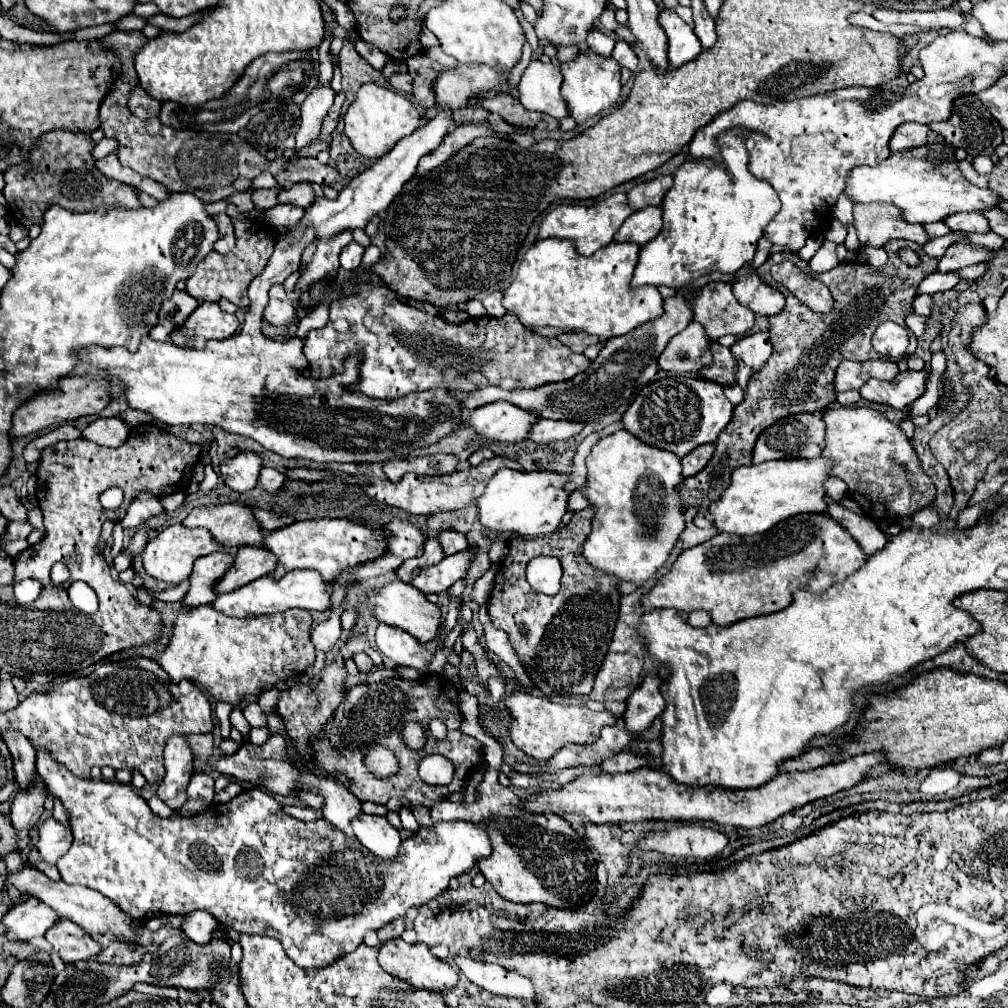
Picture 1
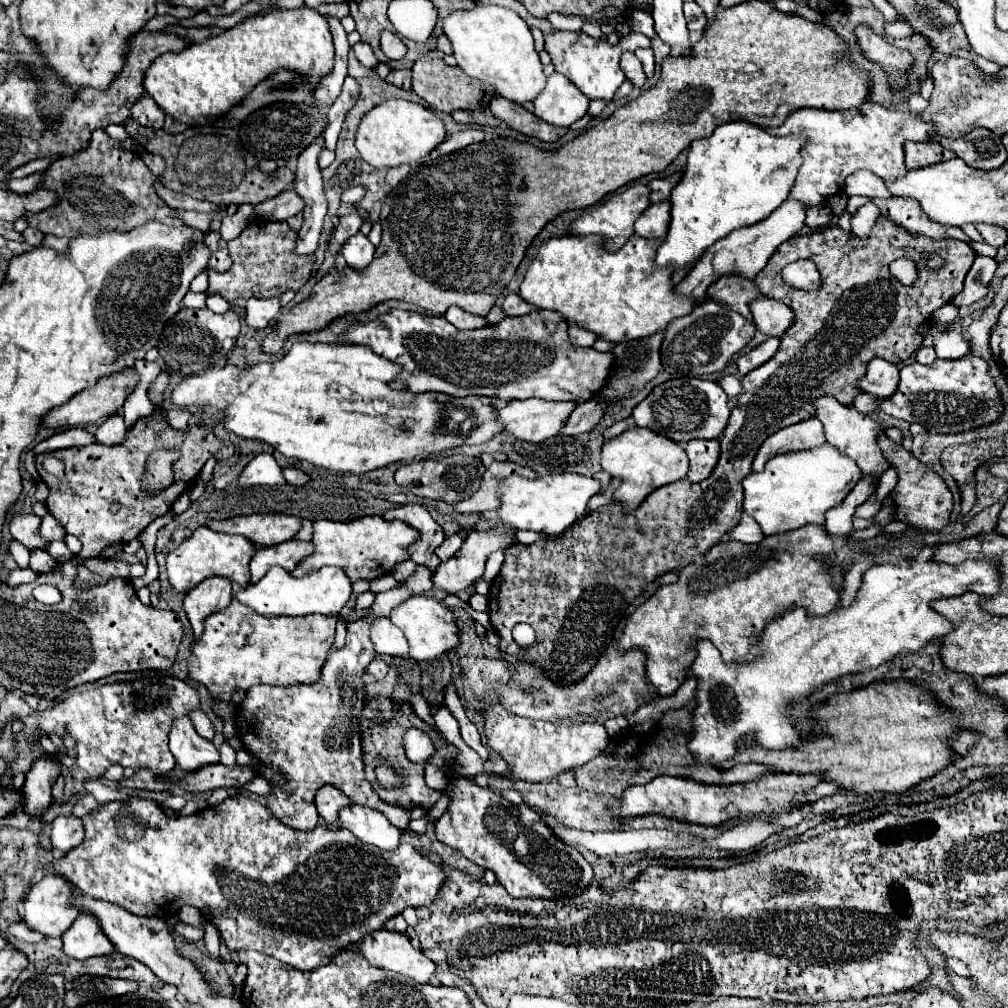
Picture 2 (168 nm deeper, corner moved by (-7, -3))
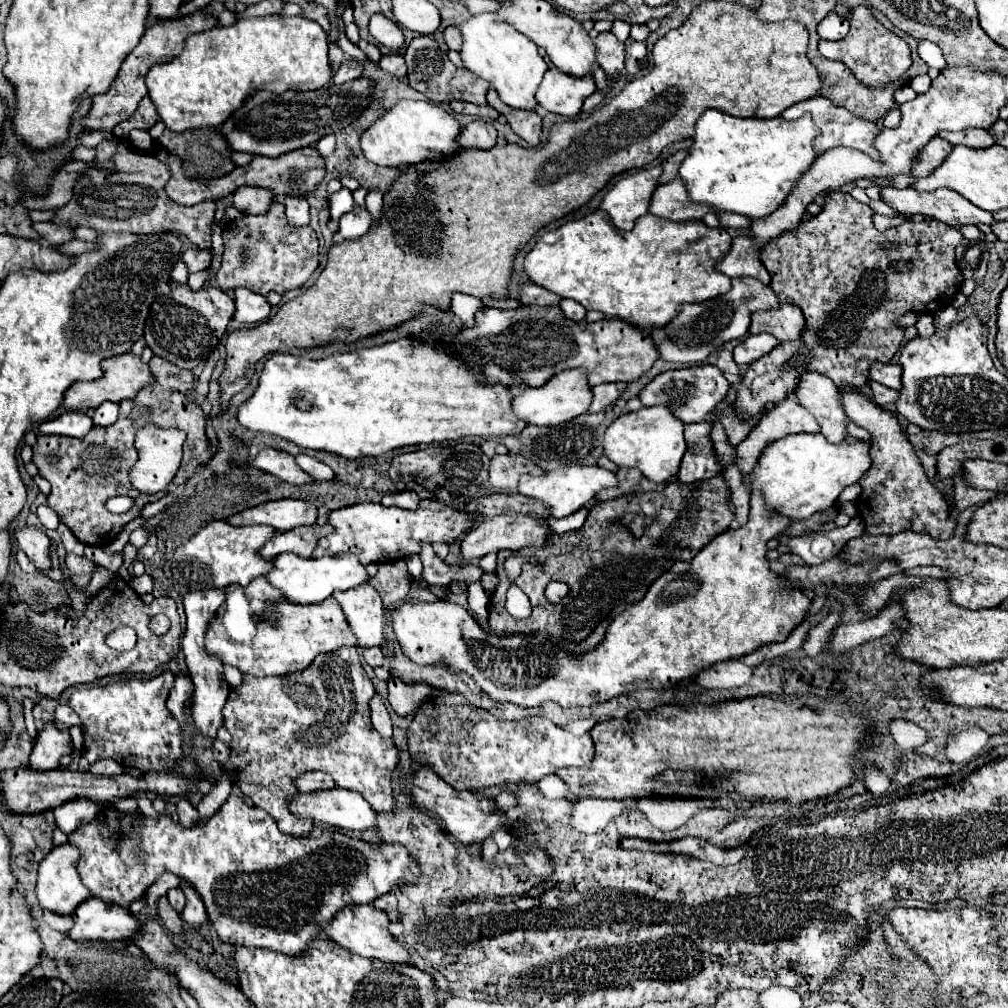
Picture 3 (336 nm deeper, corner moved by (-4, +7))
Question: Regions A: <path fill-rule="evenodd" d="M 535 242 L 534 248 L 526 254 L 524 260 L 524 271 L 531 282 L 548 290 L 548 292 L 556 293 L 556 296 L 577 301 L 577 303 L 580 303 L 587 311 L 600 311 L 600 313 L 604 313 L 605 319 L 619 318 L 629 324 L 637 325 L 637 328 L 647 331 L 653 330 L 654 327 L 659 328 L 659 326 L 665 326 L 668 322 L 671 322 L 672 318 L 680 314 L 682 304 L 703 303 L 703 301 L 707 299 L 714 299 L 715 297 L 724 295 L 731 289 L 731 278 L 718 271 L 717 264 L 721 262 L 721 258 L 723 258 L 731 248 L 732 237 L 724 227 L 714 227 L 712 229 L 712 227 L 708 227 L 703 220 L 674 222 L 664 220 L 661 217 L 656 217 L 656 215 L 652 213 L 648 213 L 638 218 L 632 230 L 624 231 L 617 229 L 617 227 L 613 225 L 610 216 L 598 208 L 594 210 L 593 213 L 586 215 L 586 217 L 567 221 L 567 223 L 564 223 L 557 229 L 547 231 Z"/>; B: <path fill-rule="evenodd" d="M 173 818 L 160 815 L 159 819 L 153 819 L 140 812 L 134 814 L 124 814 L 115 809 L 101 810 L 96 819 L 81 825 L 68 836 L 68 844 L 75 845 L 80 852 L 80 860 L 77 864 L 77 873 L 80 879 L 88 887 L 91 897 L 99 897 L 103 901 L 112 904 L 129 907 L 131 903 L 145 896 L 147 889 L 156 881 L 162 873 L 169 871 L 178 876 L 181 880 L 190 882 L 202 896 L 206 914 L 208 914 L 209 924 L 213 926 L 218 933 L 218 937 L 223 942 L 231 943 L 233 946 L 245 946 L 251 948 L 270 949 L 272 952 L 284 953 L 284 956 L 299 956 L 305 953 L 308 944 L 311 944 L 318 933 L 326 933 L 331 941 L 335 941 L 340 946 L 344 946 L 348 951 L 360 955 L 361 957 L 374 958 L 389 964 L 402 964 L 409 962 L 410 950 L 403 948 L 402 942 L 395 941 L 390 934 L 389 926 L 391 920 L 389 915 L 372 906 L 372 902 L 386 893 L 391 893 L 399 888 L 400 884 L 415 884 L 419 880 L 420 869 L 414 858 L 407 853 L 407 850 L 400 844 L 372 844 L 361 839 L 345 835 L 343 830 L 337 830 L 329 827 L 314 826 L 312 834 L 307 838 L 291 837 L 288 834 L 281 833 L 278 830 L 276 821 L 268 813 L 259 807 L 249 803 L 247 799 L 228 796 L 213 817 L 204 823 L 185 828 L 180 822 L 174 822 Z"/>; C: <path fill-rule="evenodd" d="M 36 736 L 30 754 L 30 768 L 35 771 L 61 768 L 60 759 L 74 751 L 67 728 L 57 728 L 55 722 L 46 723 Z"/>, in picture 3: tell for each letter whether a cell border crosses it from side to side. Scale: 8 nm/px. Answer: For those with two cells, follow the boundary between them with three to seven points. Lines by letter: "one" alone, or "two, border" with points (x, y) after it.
A: one
B: two, border (370, 904), (347, 904), (321, 926), (321, 931)
C: one

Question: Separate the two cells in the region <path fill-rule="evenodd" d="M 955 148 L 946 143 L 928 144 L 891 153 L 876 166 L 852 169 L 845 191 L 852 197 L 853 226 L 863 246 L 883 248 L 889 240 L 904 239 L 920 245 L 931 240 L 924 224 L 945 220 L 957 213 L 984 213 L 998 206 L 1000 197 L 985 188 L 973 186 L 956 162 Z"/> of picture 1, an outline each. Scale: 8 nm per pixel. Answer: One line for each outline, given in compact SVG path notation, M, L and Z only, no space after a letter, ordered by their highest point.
M944 142L891 153L881 164L852 169L845 191L854 203L895 204L910 224L924 225L945 220L957 213L984 213L997 207L1001 198L989 189L977 188L968 182L954 156L955 148Z
M854 203L853 226L863 246L883 248L889 240L904 239L920 245L931 240L922 224L910 224L895 204Z

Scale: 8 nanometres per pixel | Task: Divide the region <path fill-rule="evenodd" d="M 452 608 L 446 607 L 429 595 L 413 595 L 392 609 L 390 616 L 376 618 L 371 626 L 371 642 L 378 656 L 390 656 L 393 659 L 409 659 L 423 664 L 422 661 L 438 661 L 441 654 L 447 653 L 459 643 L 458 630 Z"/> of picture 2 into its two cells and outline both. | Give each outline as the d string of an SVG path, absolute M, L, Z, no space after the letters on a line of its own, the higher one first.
M426 594L413 595L392 609L389 618L405 635L409 647L409 661L423 664L422 661L433 659L437 662L441 654L458 645L456 618L451 610L452 608L446 607L442 601Z
M389 617L375 619L371 626L370 637L378 656L390 656L395 660L409 659L409 647L405 635L399 627L393 625Z

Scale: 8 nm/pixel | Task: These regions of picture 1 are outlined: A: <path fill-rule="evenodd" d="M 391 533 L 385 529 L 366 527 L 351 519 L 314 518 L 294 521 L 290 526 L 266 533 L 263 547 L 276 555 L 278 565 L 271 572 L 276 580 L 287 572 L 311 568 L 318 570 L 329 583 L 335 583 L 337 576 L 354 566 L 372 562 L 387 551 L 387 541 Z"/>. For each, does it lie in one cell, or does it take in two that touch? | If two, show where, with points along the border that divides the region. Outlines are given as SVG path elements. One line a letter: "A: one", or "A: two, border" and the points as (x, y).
A: one

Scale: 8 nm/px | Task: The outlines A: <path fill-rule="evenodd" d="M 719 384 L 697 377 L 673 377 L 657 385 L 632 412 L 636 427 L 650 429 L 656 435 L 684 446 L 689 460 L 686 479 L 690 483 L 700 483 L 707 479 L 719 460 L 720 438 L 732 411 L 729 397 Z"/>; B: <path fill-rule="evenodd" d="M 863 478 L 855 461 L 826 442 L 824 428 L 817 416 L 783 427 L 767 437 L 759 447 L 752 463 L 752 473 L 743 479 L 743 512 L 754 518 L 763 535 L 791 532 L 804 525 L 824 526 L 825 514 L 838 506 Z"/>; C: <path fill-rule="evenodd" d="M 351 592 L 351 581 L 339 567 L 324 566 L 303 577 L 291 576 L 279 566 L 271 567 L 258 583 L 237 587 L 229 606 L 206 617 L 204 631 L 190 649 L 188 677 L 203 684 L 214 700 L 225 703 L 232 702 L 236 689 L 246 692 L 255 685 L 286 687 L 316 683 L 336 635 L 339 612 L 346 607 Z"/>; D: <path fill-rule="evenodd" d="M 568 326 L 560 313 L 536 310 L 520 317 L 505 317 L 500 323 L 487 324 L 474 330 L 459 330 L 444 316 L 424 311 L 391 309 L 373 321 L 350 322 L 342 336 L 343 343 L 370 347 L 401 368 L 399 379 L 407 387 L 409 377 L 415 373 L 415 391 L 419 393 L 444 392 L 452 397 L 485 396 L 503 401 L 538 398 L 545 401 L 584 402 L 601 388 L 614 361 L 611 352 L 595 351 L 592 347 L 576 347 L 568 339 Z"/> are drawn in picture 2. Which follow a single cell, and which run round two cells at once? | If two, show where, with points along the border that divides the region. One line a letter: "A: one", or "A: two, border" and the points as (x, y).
A: two, border (719, 440), (717, 438), (693, 438), (683, 445)
B: two, border (826, 442), (818, 447), (806, 450), (777, 454), (759, 471), (752, 472)
C: two, border (233, 598), (236, 598), (259, 614), (268, 617), (312, 613), (338, 617)
D: one

